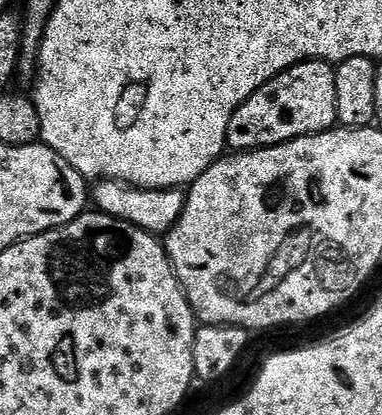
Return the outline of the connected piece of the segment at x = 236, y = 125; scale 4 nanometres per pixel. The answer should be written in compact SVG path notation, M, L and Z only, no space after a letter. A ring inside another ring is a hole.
M300 62L287 68L279 76L275 76L263 88L259 88L231 116L231 124L227 124L227 146L230 151L261 150L265 146L278 146L303 136L321 134L325 130L334 129L338 125L335 108L335 69L327 62Z

